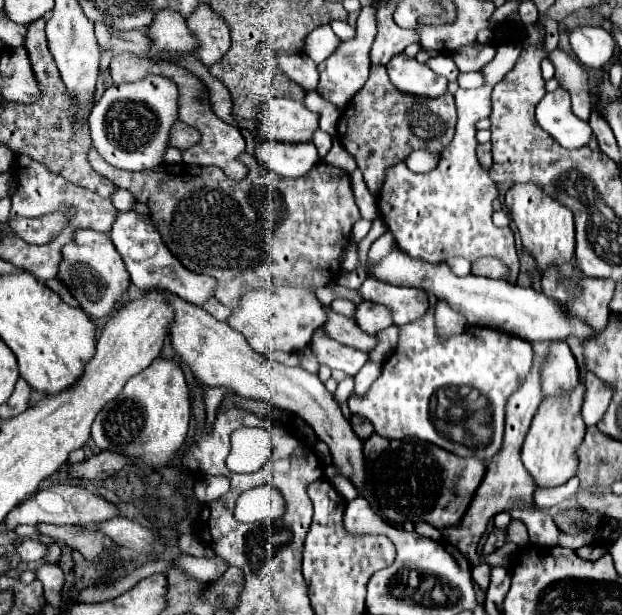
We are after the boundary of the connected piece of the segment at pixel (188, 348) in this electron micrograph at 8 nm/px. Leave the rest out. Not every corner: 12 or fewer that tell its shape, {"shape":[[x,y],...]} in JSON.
{"shape":[[164,293],[174,351],[204,385],[302,417],[354,487],[362,441],[318,375]]}

